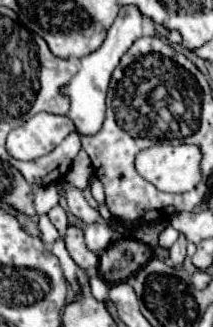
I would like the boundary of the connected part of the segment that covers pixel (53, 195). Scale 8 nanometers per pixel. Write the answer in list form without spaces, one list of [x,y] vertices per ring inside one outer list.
[[[55,185],[39,187],[35,193],[35,211],[37,215],[47,215],[59,203],[59,191]]]

